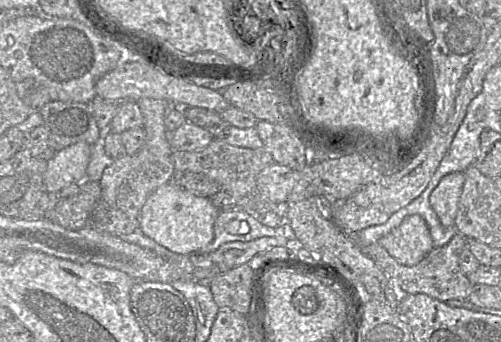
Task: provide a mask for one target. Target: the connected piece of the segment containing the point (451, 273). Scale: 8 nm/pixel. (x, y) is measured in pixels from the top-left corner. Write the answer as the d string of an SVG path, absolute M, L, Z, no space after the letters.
M456 233L446 245L433 248L418 264L404 266L399 264L379 243L361 247L384 271L400 294L426 294L440 301L451 299L467 300L471 283L459 267L459 255L467 246L467 239Z

